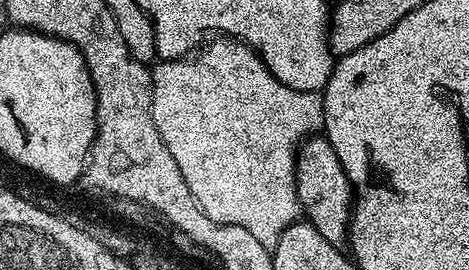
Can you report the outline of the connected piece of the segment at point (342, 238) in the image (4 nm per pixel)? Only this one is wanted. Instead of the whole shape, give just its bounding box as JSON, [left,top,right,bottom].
[296,133,354,248]

